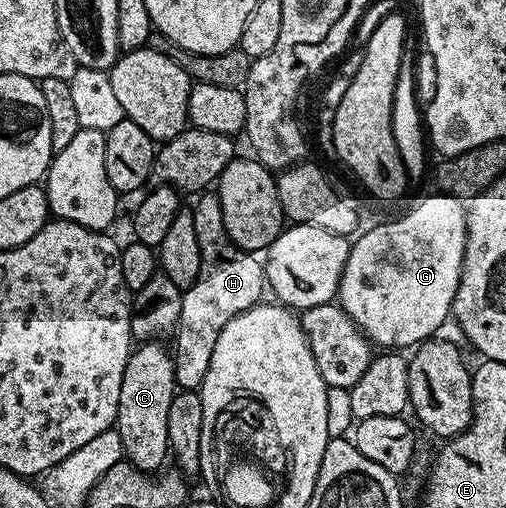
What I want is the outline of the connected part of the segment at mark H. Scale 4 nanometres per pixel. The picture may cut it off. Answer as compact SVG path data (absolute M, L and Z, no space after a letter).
M205 190L196 197L191 205L195 222L195 242L199 242L199 274L197 281L181 293L181 317L177 323L175 341L177 352L173 356L173 379L176 387L181 390L200 389L203 378L207 374L207 366L211 366L211 354L215 354L215 342L219 342L219 334L223 334L223 326L235 317L242 316L256 304L262 303L267 292L267 281L262 261L252 252L245 252L229 237L223 226L223 208L219 206L216 191Z

